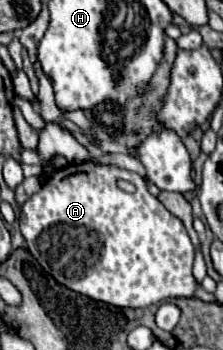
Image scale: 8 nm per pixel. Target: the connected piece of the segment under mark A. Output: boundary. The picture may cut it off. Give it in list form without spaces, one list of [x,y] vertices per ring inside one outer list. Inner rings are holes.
[[[85,161],[57,169],[43,183],[41,191],[21,207],[19,223],[27,241],[27,249],[31,255],[35,255],[35,259],[39,259],[39,265],[65,287],[71,287],[73,291],[79,291],[95,301],[105,301],[115,307],[149,307],[163,299],[193,297],[195,289],[199,287],[193,277],[195,247],[183,221],[169,213],[165,205],[147,191],[141,175],[117,165]],[[117,179],[131,181],[135,185],[135,193],[121,191],[115,183]]]

